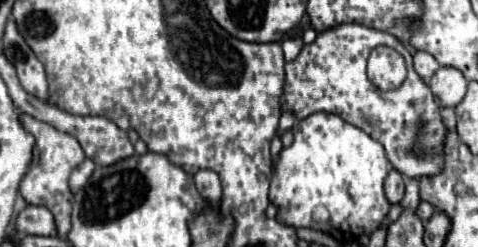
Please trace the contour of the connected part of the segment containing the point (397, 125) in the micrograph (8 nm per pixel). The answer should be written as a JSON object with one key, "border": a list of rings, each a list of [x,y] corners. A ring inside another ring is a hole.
{"border":[[[343,23],[317,35],[317,39],[311,45],[305,45],[301,49],[297,59],[285,63],[281,111],[291,111],[297,119],[305,119],[311,113],[319,113],[319,111],[339,115],[347,123],[359,127],[369,137],[379,141],[387,151],[389,163],[407,179],[439,175],[445,165],[443,149],[439,151],[439,155],[433,155],[419,151],[417,147],[419,139],[427,135],[423,127],[425,119],[417,111],[419,99],[433,99],[433,93],[427,87],[427,83],[415,73],[413,57],[405,49],[405,45],[385,31],[369,29],[357,23]],[[379,45],[393,47],[405,57],[409,75],[397,91],[381,91],[367,79],[365,73],[367,57]]]}

